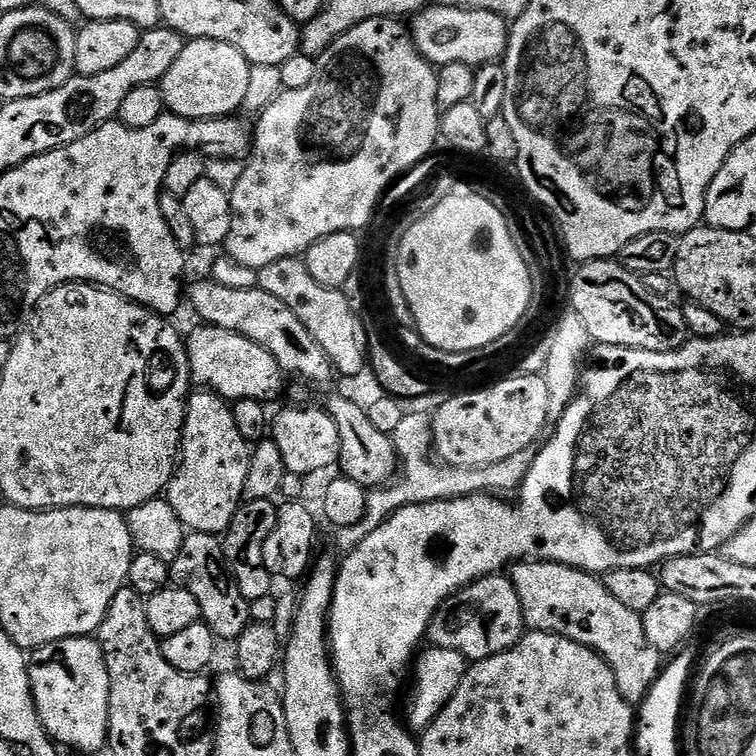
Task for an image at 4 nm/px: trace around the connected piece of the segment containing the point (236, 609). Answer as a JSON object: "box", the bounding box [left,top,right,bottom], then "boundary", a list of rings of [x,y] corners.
{"box":[170,531,250,642],"boundary":[[[189,531],[182,542],[182,550],[178,550],[178,558],[174,558],[170,562],[170,580],[175,587],[185,588],[190,590],[190,594],[194,594],[194,598],[200,607],[201,621],[216,635],[217,641],[235,642],[242,634],[242,630],[248,628],[250,601],[242,598],[238,586],[232,580],[224,562],[224,546],[219,535],[211,532]]]}

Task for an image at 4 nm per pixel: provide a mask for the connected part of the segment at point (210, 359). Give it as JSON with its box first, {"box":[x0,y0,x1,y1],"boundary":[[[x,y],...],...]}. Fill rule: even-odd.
{"box":[186,323,286,402],"boundary":[[[201,323],[186,336],[188,365],[192,371],[191,383],[197,389],[217,392],[223,400],[263,400],[271,402],[280,392],[286,379],[274,354],[258,342],[230,330],[222,330],[213,324]]]}

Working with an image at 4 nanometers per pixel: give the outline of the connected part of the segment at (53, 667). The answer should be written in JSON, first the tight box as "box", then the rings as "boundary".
{"box":[28,636,110,752],"boundary":[[[71,636],[35,649],[28,662],[28,673],[38,718],[57,745],[76,752],[96,752],[107,745],[110,674],[95,638]]]}

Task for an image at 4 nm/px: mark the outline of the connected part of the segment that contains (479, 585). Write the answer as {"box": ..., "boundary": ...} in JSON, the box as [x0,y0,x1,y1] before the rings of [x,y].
{"box":[426,574,525,662],"boundary":[[[497,574],[483,576],[444,600],[432,616],[426,640],[431,647],[454,650],[462,654],[465,661],[475,662],[510,650],[525,632],[522,604],[518,602],[511,579]]]}

